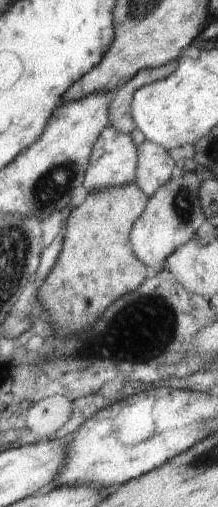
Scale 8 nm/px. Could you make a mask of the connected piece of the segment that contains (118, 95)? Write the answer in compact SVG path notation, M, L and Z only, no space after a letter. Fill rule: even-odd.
M174 59L156 68L142 69L133 77L121 80L110 94L110 96L112 96L109 100L111 102L109 104L110 125L117 131L122 131L130 135L131 132L137 128L131 111L131 102L134 93L144 85L170 76L170 74L176 70L178 63L178 60Z

